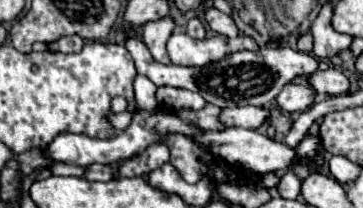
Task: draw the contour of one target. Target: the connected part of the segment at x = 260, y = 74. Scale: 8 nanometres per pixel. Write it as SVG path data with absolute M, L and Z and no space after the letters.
M128 39L126 49L134 57L138 73L146 75L154 85L168 85L168 87L182 87L188 91L200 93L208 103L218 105L222 109L234 107L234 105L256 105L256 107L266 107L270 105L278 93L284 89L286 83L292 83L296 77L302 75L312 75L318 69L316 57L294 51L290 47L262 47L260 51L238 51L232 53L216 63L204 65L204 67L178 67L178 65L162 65L158 63L146 45L140 39Z

